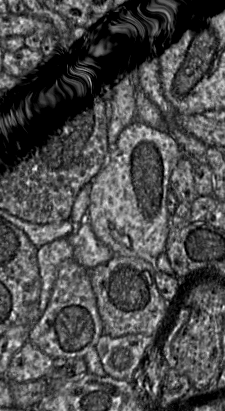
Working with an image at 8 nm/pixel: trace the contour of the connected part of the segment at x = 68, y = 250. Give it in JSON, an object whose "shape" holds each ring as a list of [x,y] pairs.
{"shape":[[[59,238],[43,245],[37,250],[37,262],[41,279],[40,313],[45,311],[53,285],[57,278],[59,265],[73,258],[73,247],[67,238]]]}

